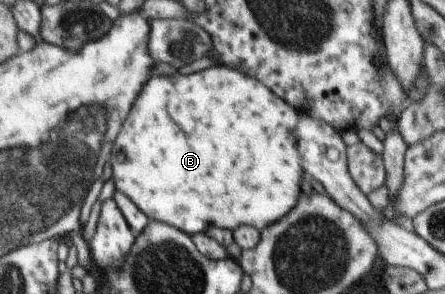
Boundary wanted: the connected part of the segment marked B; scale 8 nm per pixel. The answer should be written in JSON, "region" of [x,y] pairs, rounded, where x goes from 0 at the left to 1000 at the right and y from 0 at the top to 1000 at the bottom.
{"region":[[[472,228],[431,255],[364,255],[337,265],[337,282],[319,310],[319,330],[310,330],[310,357],[301,357],[301,384],[292,391],[292,412],[283,412],[283,439],[274,446],[274,466],[265,466],[265,493],[256,500],[256,616],[261,616],[261,650],[283,656],[319,718],[333,724],[339,748],[373,752],[378,765],[400,772],[413,786],[422,806],[438,793],[454,793],[472,759],[485,772],[508,772],[526,779],[535,765],[566,765],[589,786],[604,765],[620,762],[629,738],[638,738],[647,718],[658,718],[667,704],[665,677],[674,663],[674,616],[679,595],[690,602],[685,582],[674,568],[674,520],[665,507],[665,459],[670,459],[670,412],[676,391],[665,391],[665,364],[652,364],[634,337],[625,337],[602,296],[593,296],[584,276],[571,262],[557,262],[539,241],[508,228]]]}

